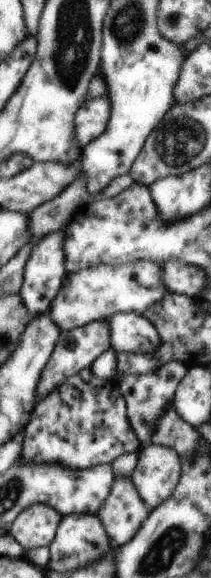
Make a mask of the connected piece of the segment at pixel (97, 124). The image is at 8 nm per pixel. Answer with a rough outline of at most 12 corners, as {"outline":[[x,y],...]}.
{"outline":[[108,96],[90,98],[76,115],[80,151],[106,131]]}

